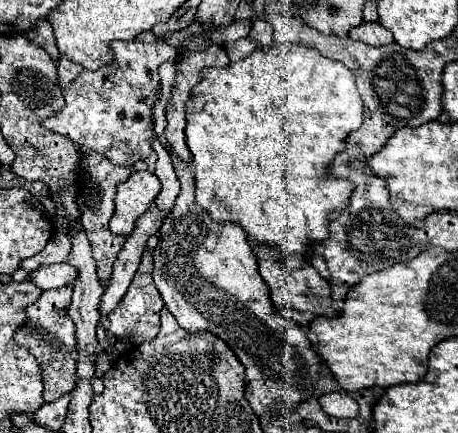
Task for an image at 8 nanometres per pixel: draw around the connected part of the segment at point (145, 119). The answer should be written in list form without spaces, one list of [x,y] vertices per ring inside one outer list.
[[[113,41],[111,43],[113,61],[103,65],[97,71],[83,71],[71,85],[63,91],[65,107],[55,115],[43,121],[43,127],[69,137],[81,149],[91,149],[105,155],[115,165],[133,165],[139,159],[151,155],[151,105],[153,105],[153,87],[159,85],[159,65],[175,59],[175,49],[167,43],[141,43],[141,41]]]

